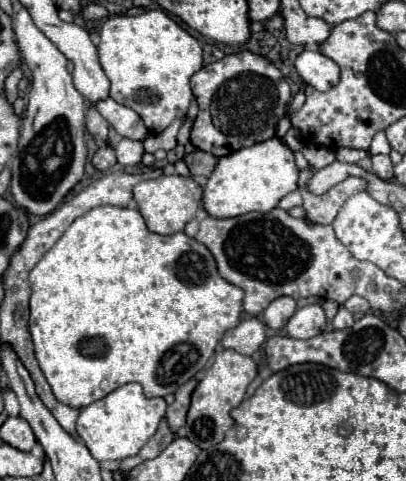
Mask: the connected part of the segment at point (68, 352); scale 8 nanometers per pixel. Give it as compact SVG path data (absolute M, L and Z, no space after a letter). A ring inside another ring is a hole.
M101 205L101 207L87 211L85 215L77 217L71 223L71 227L63 233L63 237L33 267L33 271L29 273L29 281L31 281L29 331L31 331L33 343L35 343L35 357L39 361L39 367L43 369L43 375L45 375L47 383L51 385L55 397L63 405L69 405L75 409L87 407L93 401L103 399L105 395L109 395L111 391L115 391L117 387L121 387L125 383L139 383L147 397L165 397L169 393L175 393L183 383L187 383L195 375L203 373L209 357L213 355L215 347L223 339L223 333L227 329L233 329L235 325L239 325L241 313L243 313L243 295L245 295L243 289L227 283L219 275L215 257L203 243L187 237L183 231L173 233L173 235L159 235L153 231L147 231L145 219L137 209L123 209L123 207L113 207L113 205Z

